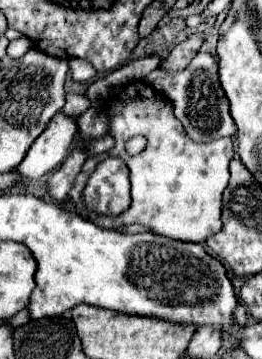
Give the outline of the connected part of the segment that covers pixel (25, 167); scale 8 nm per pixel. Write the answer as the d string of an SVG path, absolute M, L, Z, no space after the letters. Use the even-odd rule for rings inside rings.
M57 113L51 119L51 125L47 125L47 129L35 139L35 145L31 145L27 157L23 157L23 161L17 165L17 171L25 179L39 179L51 173L69 155L75 133L77 121Z

